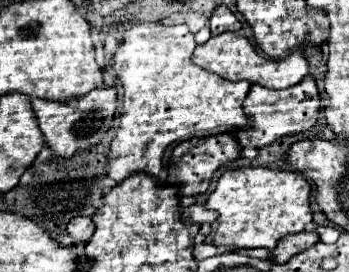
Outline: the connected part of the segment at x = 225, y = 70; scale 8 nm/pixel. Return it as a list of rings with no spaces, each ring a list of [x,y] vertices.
[[[222,32],[218,36],[212,36],[206,44],[200,44],[196,46],[194,54],[192,54],[192,60],[226,78],[226,80],[248,80],[252,84],[262,84],[266,88],[272,88],[272,90],[282,90],[282,88],[290,88],[294,84],[298,84],[306,74],[308,74],[308,62],[306,62],[306,56],[302,50],[294,50],[290,52],[288,56],[280,58],[280,60],[272,60],[272,58],[264,58],[260,54],[256,54],[254,46],[248,42],[248,38],[236,34],[236,32]]]

